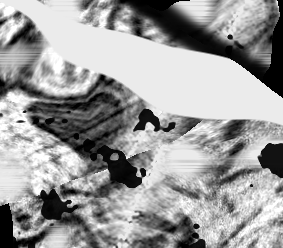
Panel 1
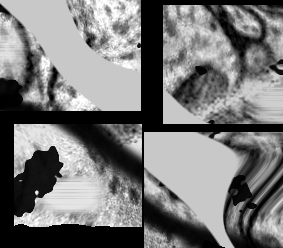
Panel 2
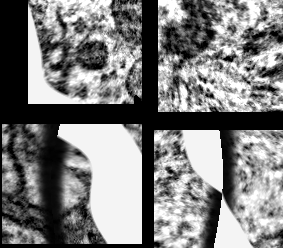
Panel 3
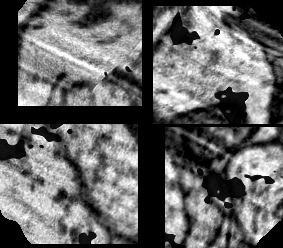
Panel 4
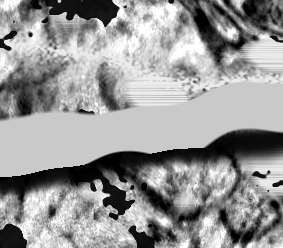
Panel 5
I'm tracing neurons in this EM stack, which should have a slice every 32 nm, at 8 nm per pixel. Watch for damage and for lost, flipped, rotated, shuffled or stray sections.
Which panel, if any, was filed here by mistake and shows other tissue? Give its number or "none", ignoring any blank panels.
3

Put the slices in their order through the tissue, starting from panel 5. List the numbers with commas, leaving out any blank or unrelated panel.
5, 4, 2, 1

